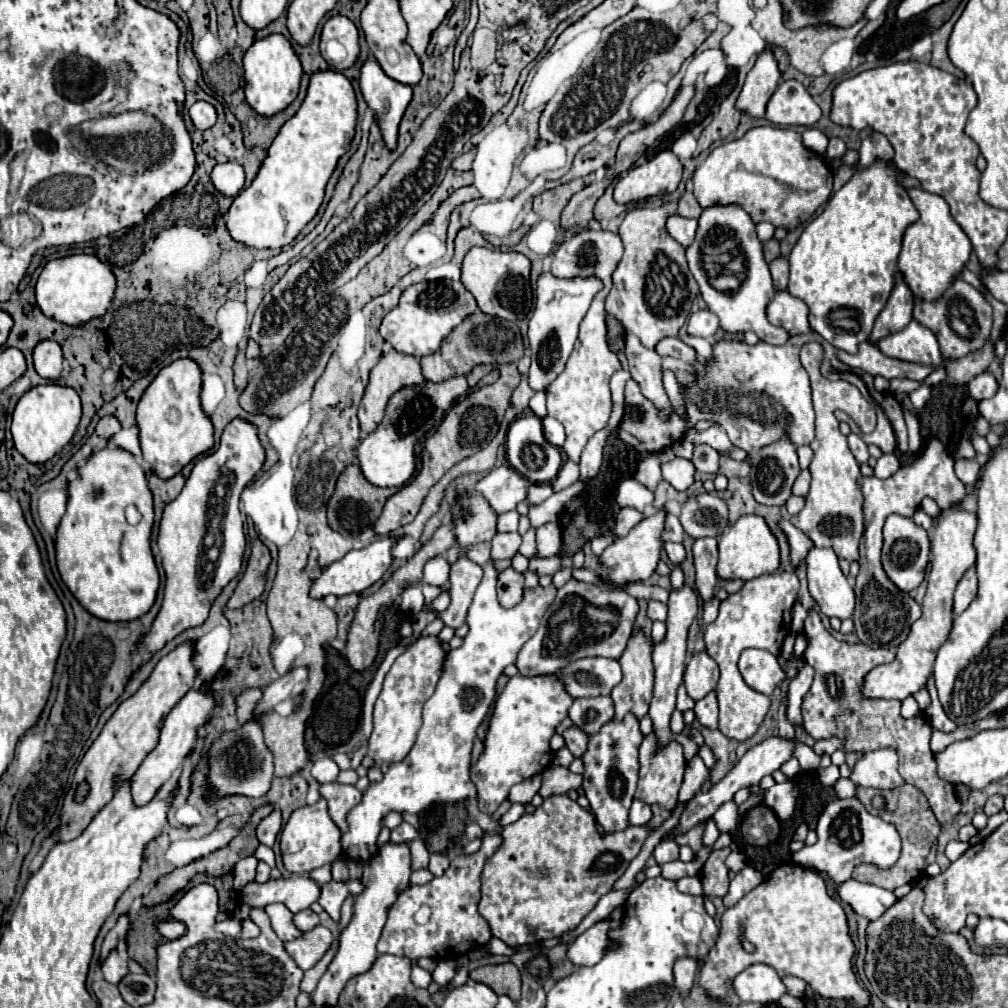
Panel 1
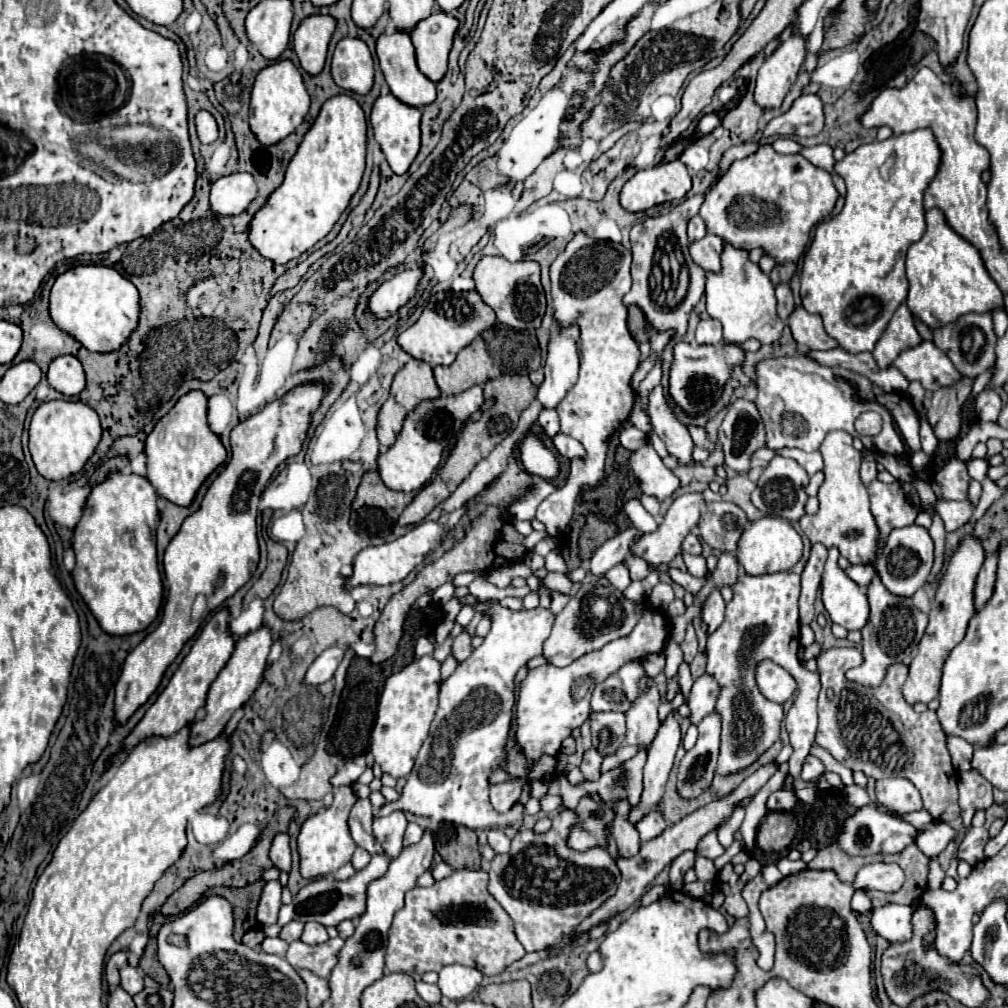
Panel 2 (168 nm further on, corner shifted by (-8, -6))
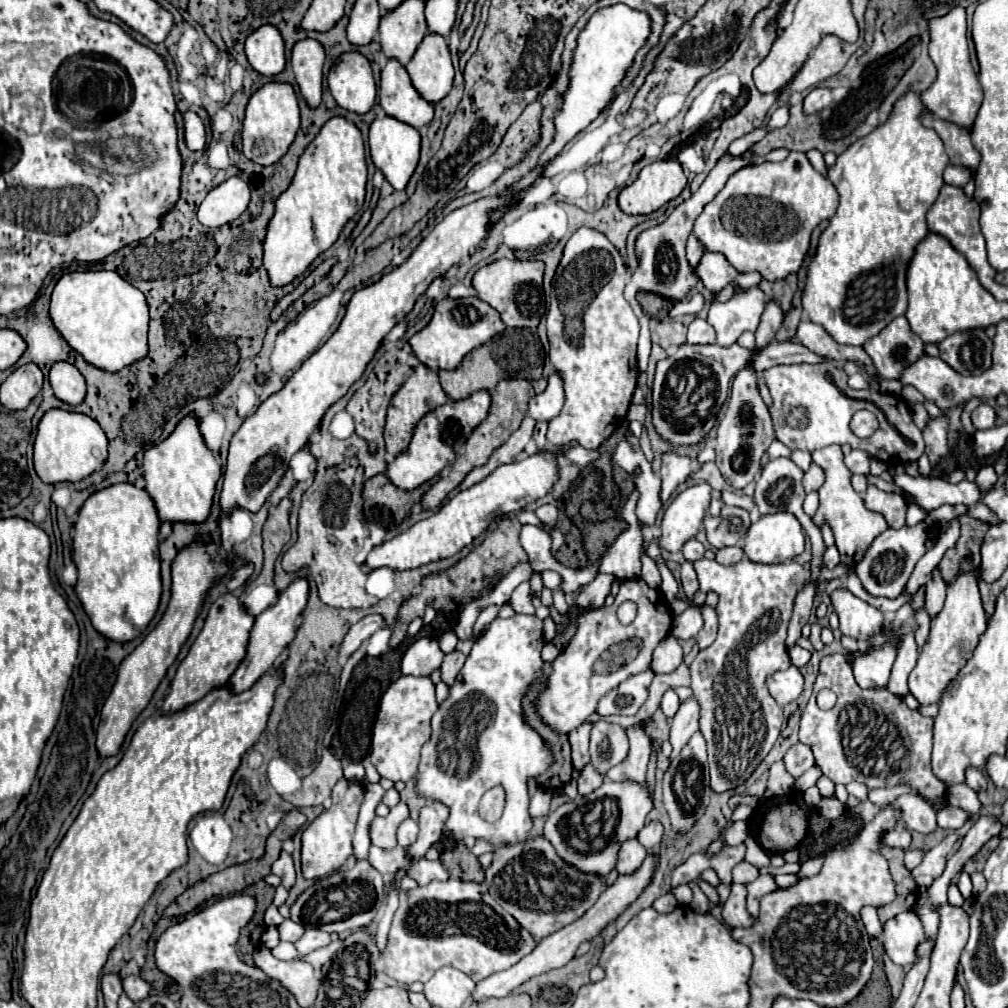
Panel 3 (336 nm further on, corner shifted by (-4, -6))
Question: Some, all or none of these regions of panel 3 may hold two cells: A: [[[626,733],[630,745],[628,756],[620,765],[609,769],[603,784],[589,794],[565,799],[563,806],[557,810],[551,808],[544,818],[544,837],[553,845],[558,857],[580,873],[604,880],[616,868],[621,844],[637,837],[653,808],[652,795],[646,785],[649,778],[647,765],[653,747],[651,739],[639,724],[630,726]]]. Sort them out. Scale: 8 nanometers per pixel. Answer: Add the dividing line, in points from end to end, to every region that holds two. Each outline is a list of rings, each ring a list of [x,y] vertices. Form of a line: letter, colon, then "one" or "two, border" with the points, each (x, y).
A: two, border (604, 779), (607, 778), (612, 781), (632, 780), (645, 785)

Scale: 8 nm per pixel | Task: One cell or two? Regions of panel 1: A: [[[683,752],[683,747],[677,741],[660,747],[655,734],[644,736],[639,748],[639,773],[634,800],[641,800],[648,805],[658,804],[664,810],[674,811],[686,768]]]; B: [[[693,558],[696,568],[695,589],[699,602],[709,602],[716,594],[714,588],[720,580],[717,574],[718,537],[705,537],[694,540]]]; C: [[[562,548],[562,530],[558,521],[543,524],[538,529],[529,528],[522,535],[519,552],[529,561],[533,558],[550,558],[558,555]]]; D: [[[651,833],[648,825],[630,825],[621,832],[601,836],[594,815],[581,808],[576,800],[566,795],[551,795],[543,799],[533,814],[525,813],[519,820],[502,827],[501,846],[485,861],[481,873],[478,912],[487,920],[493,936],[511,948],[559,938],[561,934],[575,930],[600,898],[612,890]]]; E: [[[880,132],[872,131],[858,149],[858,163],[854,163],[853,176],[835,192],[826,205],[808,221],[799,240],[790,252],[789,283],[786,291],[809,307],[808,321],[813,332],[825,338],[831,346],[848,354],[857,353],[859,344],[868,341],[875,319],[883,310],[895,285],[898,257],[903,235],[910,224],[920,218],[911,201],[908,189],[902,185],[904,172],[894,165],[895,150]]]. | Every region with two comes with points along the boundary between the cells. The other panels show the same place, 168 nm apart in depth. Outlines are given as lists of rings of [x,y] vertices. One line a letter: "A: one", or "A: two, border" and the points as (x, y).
A: one
B: one
C: two, border (536, 529), (535, 543), (537, 556)
D: one
E: two, border (892, 161), (890, 159), (884, 161), (882, 159), (875, 159), (865, 167), (858, 164)

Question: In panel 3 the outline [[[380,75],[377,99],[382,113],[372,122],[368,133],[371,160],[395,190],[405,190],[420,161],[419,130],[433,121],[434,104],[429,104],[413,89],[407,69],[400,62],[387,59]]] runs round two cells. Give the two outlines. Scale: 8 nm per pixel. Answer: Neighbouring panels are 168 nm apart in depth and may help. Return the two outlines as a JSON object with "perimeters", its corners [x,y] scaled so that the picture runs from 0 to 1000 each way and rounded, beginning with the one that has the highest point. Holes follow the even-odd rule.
{"perimeters":[[[[384,59],[384,63],[382,63],[377,74],[378,81],[375,85],[374,98],[379,113],[392,117],[395,121],[401,121],[401,123],[410,125],[410,128],[415,129],[430,120],[431,103],[426,103],[426,101],[422,100],[422,97],[415,93],[414,89],[410,88],[403,66],[390,59]]],[[[378,112],[369,121],[365,133],[368,159],[372,163],[373,169],[380,171],[380,175],[392,188],[402,188],[406,177],[410,175],[412,166],[417,160],[417,141],[419,138],[417,138],[416,129]]]]}

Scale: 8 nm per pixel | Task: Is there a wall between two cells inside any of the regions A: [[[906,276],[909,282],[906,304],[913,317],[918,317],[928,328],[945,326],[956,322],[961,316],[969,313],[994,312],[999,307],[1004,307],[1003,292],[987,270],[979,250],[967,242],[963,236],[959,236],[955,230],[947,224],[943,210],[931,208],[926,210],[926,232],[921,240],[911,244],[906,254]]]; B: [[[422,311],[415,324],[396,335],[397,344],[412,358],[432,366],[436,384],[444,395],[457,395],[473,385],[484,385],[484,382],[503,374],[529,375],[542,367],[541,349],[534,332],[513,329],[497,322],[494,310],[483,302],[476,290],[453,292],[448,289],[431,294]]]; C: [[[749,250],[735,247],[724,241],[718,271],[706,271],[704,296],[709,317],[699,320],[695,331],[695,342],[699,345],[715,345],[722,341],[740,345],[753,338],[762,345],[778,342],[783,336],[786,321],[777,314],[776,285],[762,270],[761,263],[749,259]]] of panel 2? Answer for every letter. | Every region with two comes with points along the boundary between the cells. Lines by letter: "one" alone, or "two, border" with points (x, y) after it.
A: one
B: two, border (497, 322), (481, 331), (465, 345), (453, 361), (447, 365), (437, 364), (432, 367)
C: two, border (710, 318), (713, 317), (721, 324), (721, 333), (724, 340)

